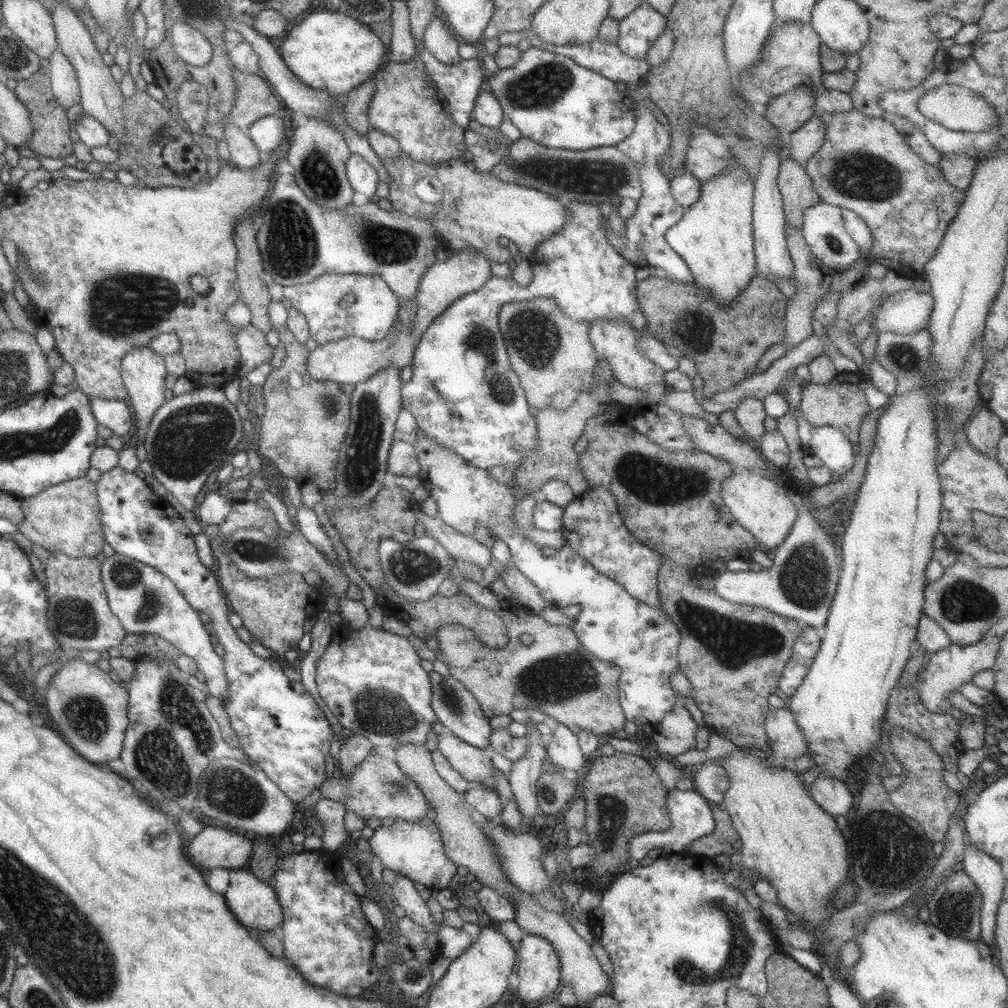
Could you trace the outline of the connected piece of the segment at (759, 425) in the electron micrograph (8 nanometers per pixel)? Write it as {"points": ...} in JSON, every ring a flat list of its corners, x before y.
{"points":[[745,397,745,399,741,399,741,402,737,403,733,414,739,426,747,433,747,437,751,438,752,443,759,442,765,432,763,419,766,414,763,410,762,401]]}

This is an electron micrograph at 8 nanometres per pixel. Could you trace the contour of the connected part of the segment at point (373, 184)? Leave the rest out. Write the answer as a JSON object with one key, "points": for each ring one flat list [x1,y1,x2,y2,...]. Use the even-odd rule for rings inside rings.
{"points":[[349,154,345,168,349,186,353,192,351,203,354,206,367,204,375,195,378,182,377,172,357,154]]}

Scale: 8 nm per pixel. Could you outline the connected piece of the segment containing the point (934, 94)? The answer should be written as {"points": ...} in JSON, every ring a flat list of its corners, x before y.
{"points":[[939,85,929,89,919,96,917,108,925,118,957,132,985,132,993,126,1001,127,999,105,988,102,986,96,978,94,967,87,953,85]]}

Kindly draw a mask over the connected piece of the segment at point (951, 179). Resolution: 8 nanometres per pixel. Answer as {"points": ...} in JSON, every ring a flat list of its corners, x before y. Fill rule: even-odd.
{"points":[[943,154,939,160,939,171,943,173,945,181,949,185,953,185,956,190,967,189,971,176,973,176,973,168,975,168,976,157,961,154]]}

